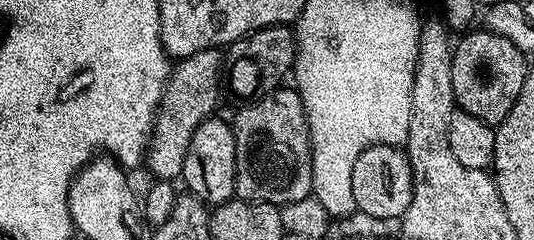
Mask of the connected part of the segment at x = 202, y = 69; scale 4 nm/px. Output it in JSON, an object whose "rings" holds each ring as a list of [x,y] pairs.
{"rings":[[[220,49],[195,52],[195,56],[180,59],[170,69],[169,79],[157,114],[153,118],[153,134],[149,137],[149,148],[145,152],[144,165],[157,180],[177,180],[181,178],[183,160],[187,160],[187,148],[195,128],[206,118],[214,117],[217,97],[223,94],[223,54]]]}

